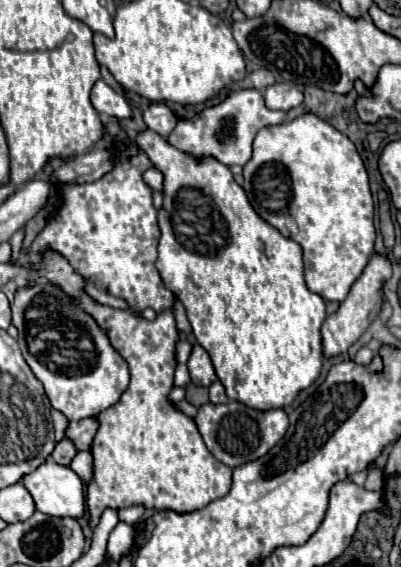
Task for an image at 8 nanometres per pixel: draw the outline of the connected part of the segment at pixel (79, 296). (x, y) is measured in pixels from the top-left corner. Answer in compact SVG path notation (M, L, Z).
M43 249L41 261L27 265L27 271L27 287L37 285L37 279L45 279L75 301L79 309L91 315L131 371L129 387L121 399L95 415L99 429L91 445L93 479L87 485L89 527L95 529L105 509L123 509L141 503L147 509L187 513L223 497L231 487L231 467L217 461L207 451L193 419L175 409L169 401L177 367L175 345L179 341L172 309L165 310L155 321L147 321L135 313L97 303L87 295L83 275L79 275L71 263L53 249Z

